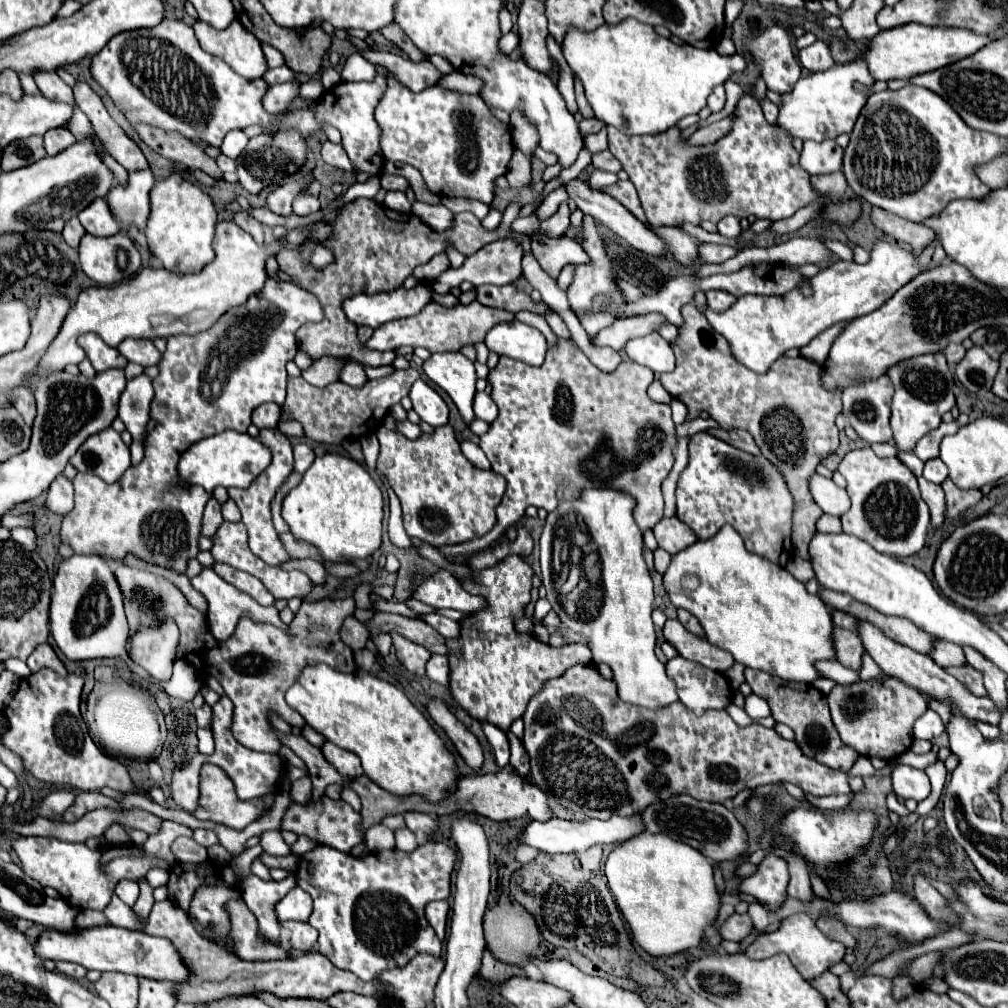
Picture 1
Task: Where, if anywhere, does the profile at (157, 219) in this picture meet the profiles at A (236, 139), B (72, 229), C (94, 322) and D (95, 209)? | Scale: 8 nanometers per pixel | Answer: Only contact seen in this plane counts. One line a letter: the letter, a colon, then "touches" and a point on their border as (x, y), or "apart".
A: apart
B: apart
C: touches (203, 267)
D: apart

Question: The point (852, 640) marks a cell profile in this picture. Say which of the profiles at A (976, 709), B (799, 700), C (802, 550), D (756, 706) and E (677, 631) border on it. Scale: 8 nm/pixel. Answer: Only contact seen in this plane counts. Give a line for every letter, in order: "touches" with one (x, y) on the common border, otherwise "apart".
A: touches (861, 640)
B: apart
C: apart
D: apart
E: apart

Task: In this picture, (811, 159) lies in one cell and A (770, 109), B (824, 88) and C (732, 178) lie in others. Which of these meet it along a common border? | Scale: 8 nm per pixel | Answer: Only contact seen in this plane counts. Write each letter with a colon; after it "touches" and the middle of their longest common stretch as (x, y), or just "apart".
A: apart
B: touches (820, 140)
C: touches (803, 167)

